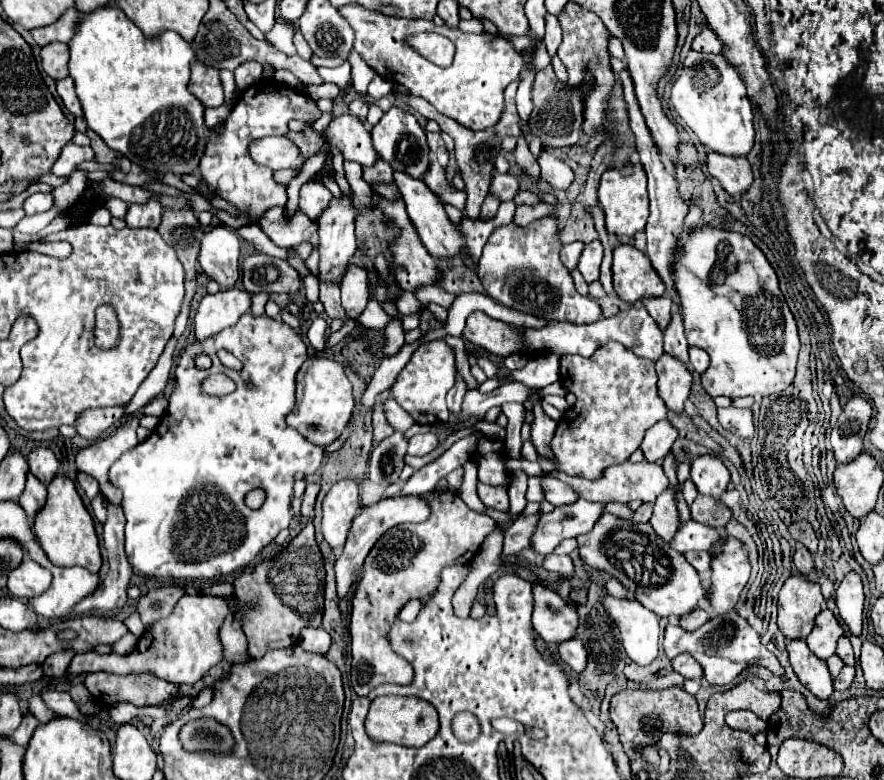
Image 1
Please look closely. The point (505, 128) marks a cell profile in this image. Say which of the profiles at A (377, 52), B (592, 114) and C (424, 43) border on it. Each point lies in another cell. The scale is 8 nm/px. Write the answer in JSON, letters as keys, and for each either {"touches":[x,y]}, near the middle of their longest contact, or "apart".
{"A":{"touches":[503,102]},"B":"apart","C":"apart"}

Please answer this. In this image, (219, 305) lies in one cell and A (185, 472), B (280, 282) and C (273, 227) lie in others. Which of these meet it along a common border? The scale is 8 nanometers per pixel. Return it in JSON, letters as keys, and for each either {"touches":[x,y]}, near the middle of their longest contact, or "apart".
{"A":{"touches":[223,328]},"B":{"touches":[246,290]},"C":"apart"}

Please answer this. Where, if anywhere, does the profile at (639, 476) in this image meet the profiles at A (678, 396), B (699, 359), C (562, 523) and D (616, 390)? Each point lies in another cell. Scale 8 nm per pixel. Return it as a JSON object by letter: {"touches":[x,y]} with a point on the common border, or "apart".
{"A":"apart","B":"apart","C":{"touches":[591,500]},"D":{"touches":[592,479]}}

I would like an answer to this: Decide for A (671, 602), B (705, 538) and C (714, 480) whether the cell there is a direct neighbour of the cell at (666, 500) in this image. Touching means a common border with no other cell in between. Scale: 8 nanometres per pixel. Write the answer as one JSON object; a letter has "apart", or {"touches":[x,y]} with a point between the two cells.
{"A":{"touches":[656,532]},"B":{"touches":[675,532]},"C":"apart"}

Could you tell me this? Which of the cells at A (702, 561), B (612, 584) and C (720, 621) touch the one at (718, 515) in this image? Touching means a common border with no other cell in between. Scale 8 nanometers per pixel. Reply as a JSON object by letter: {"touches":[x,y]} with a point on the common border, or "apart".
{"A":"apart","B":"apart","C":"apart"}

